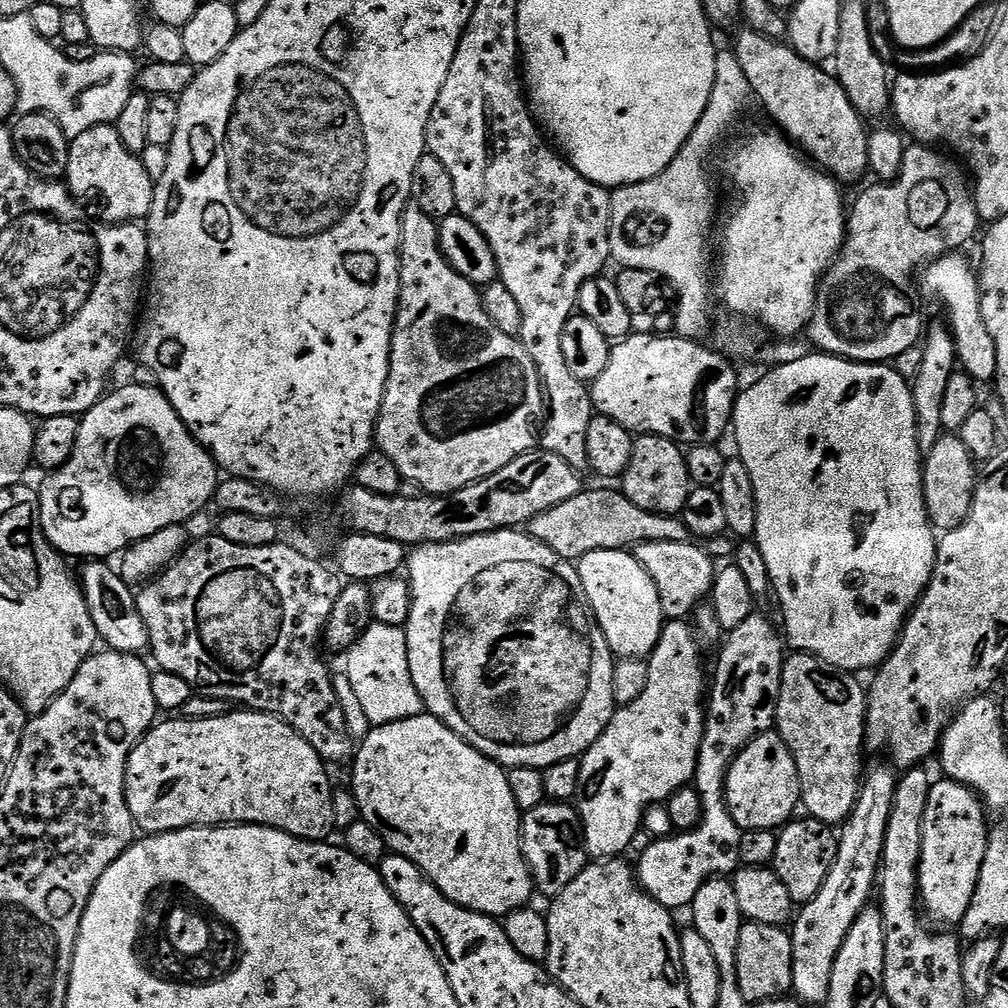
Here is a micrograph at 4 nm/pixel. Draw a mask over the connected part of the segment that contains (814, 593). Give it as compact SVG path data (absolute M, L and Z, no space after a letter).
M806 354L806 355L804 355L804 357L802 357L802 359L801 359L801 360L799 360L799 361L798 361L798 362L790 362L790 363L789 363L789 364L783 364L783 365L782 365L782 366L778 366L778 367L777 367L777 368L774 368L774 369L771 369L771 370L768 370L768 371L765 371L765 373L766 373L766 374L765 374L765 376L764 376L764 377L762 377L762 378L761 378L761 380L760 380L760 381L758 381L758 382L757 382L757 384L752 384L752 385L750 385L750 386L749 386L749 388L748 388L748 389L746 389L746 390L745 390L745 392L744 392L744 389L743 389L743 391L741 391L741 392L740 392L740 393L739 393L739 395L737 395L737 397L736 397L736 407L735 407L735 408L733 408L733 410L732 410L732 422L731 422L731 427L732 427L732 428L733 428L733 429L734 429L734 432L735 432L735 428L736 428L736 448L737 448L737 450L738 450L738 451L740 451L740 452L737 452L737 453L738 453L738 459L739 459L739 460L740 460L740 461L741 461L741 462L742 462L742 463L743 463L743 464L744 464L744 465L745 465L745 466L746 466L746 470L750 470L750 478L751 478L751 480L752 480L752 481L753 481L753 482L754 482L754 490L755 490L755 491L756 491L756 505L757 505L757 506L758 506L758 522L757 522L757 523L756 523L756 534L755 534L755 537L754 537L754 539L755 539L755 542L756 542L756 545L758 545L758 546L759 546L759 547L760 547L760 549L761 549L761 550L762 550L762 558L766 558L766 570L767 570L767 571L768 571L768 573L769 573L769 574L770 574L770 582L771 582L771 583L772 583L772 592L773 592L773 593L774 593L774 597L775 597L775 596L776 596L776 600L777 600L777 602L778 602L778 603L780 603L780 612L781 612L781 614L782 614L782 615L784 615L784 624L783 624L783 623L782 623L782 632L783 632L783 635L784 635L784 636L785 636L785 637L786 637L786 640L787 640L787 643L788 643L788 644L789 644L789 645L791 645L791 647L792 647L792 648L793 648L793 649L795 649L795 651L797 651L797 652L809 652L809 653L810 653L810 655L811 655L811 656L817 656L817 657L818 657L818 658L819 658L819 659L820 659L820 660L825 660L825 661L826 661L826 663L828 663L828 664L829 664L829 665L830 665L830 666L834 666L834 667L835 667L835 668L840 668L840 669L841 669L841 670L843 670L843 672L851 672L851 673L853 673L853 674L861 674L861 673L860 673L860 672L864 672L864 671L866 671L866 670L867 670L867 668L872 668L872 669L871 669L871 670L876 670L876 669L879 669L879 667L880 667L880 665L881 665L881 664L883 664L883 663L884 663L884 661L885 661L885 660L887 660L887 659L888 659L888 657L889 657L889 656L891 656L891 655L892 655L892 649L893 649L893 648L895 648L895 647L896 647L896 642L897 642L897 640L899 640L899 639L900 639L900 634L901 634L901 632L903 632L903 630L904 630L904 626L905 626L905 623L906 623L906 621L907 621L907 619L908 619L908 617L909 617L909 615L910 615L910 613L911 613L911 611L912 611L912 609L913 609L913 608L915 608L915 606L916 606L916 603L918 603L918 601L920 601L920 598L921 598L921 596L923 596L923 595L924 595L924 591L925 591L925 590L927 590L927 588L928 588L928 583L929 583L929 582L930 582L930 578L931 578L931 577L932 577L932 571L933 571L933 570L934 570L934 566L935 566L935 565L936 565L936 545L937 545L937 543L938 543L938 536L937 536L937 533L936 533L936 532L935 532L935 531L934 531L934 525L933 525L933 523L932 523L932 521L931 521L931 520L929 520L929 519L928 519L928 503L927 503L927 502L925 502L925 500L924 500L924 462L923 462L923 459L922 459L922 453L921 453L921 451L920 451L920 447L919 447L919 446L918 446L918 438L917 438L917 437L916 437L916 415L915 415L915 414L914 414L914 398L913 398L913 397L912 397L912 390L911 390L911 387L910 387L910 384L909 384L909 381L908 381L908 380L907 380L907 379L905 379L905 380L903 380L903 378L902 378L902 377L900 377L900 376L899 376L899 374L898 374L898 373L896 373L896 372L895 372L895 370L894 370L894 369L892 369L892 368L895 368L895 367L892 367L892 366L889 366L889 365L888 365L888 364L887 364L887 363L882 363L882 364L860 364L860 363L858 363L858 361L856 361L856 360L843 360L843 358L842 358L842 357L841 357L841 356L830 356L830 355L827 355L827 354Z

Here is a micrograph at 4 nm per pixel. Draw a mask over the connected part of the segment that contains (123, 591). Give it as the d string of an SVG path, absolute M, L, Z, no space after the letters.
M90 560L81 572L78 572L80 588L86 598L87 609L94 621L97 637L111 651L144 654L149 651L148 631L146 622L142 622L142 614L138 614L135 591L121 578L116 571L104 560Z

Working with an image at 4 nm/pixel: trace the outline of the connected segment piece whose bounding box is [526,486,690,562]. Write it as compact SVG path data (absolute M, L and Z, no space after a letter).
M604 486L608 488L596 488L593 492L588 490L582 490L574 498L570 498L566 502L562 502L558 506L554 506L550 510L546 510L542 514L538 514L532 520L528 521L526 525L526 531L528 535L533 536L538 542L542 542L546 546L550 546L550 550L554 550L554 554L558 554L563 560L570 560L578 562L586 554L594 554L594 550L628 550L638 544L645 544L646 542L689 542L690 533L685 526L683 519L677 518L676 516L663 516L657 512L651 512L650 510L642 510L642 506L634 506L634 502L630 502L630 498L624 496L623 491L617 490L616 492L612 489L612 486Z

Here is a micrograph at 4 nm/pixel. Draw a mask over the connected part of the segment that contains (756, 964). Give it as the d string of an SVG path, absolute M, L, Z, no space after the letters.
M745 922L738 934L738 986L742 998L752 1006L778 1000L792 992L792 938L779 924Z

